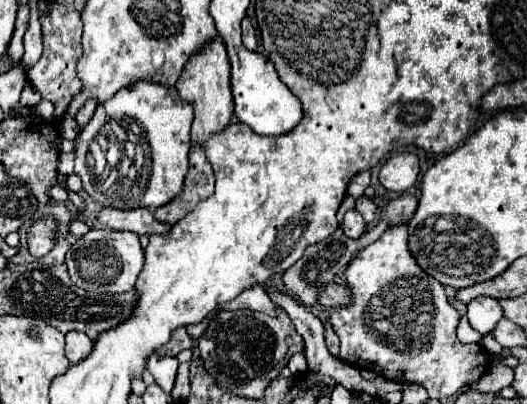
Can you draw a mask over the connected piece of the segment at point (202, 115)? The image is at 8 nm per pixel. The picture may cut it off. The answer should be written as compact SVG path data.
M217 34L211 40L211 46L203 46L203 50L199 50L199 54L195 54L191 62L187 62L187 70L183 70L183 78L179 78L179 82L175 84L179 96L195 108L195 120L191 126L193 142L203 144L211 134L229 126L229 120L233 116L233 94L229 84L229 76L231 76L229 72L231 66L229 66L227 50L223 46L223 40Z

